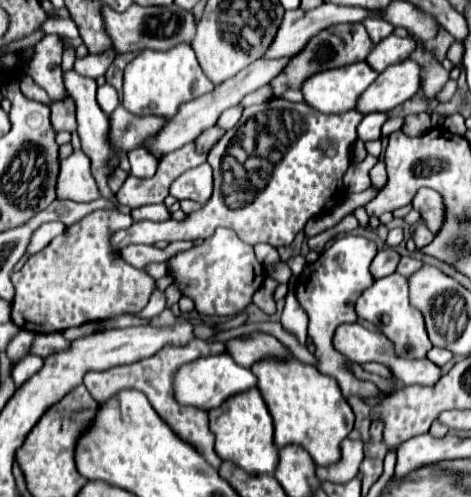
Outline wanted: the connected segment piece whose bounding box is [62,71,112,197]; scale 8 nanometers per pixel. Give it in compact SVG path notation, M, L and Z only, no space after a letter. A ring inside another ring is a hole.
M64 71L64 87L68 91L68 97L74 99L76 105L76 121L78 121L78 137L80 137L80 145L82 151L90 157L92 163L92 175L100 187L100 193L104 197L112 197L112 191L108 189L108 177L110 177L110 167L106 167L110 155L112 155L112 147L108 143L108 115L104 115L104 111L100 111L100 105L96 103L96 81L90 77L82 77L76 71Z

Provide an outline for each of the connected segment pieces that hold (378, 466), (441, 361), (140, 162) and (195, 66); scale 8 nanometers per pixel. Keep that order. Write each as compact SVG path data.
M364 459L360 465L362 481L374 481L382 475L382 461L380 459Z
M434 347L434 349L428 353L428 359L430 359L432 363L436 363L438 367L442 367L442 365L446 365L446 363L452 359L452 353L446 351L446 349L438 349L438 347Z
M134 149L128 153L128 161L132 167L132 175L134 177L152 177L158 169L158 159L154 159L150 153L146 153L144 149Z
M180 43L168 51L140 51L124 71L124 99L122 105L134 115L166 115L172 117L180 103L202 97L210 93L214 85L204 75L194 49L186 43Z

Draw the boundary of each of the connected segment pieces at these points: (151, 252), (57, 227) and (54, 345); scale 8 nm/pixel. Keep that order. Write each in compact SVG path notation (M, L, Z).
M174 241L172 247L166 247L166 249L156 249L152 245L132 244L122 249L121 253L127 263L136 269L144 269L152 261L166 261L178 251L190 249L190 247L192 247L190 241Z
M50 221L50 223L44 223L32 237L30 245L28 245L28 253L34 255L38 249L44 249L54 237L58 237L60 233L64 231L64 225L58 223L58 221Z
M50 333L50 335L36 335L34 341L32 341L32 347L30 347L30 353L32 355L40 355L40 357L46 357L46 355L52 355L56 351L62 351L68 347L68 341L62 337L62 333Z

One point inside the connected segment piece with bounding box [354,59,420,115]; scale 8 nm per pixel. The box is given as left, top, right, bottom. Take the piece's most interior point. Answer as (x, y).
(399, 82)

